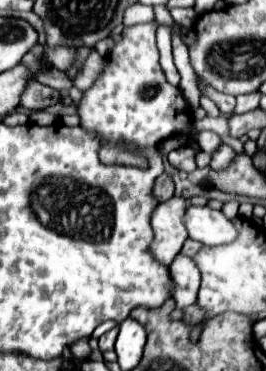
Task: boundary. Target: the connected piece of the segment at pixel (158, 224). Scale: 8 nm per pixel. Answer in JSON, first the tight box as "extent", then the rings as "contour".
{"extent":[151,196,187,266],"contour":[[[173,196],[167,202],[157,204],[157,208],[151,214],[151,228],[153,228],[151,254],[163,266],[171,264],[171,260],[179,254],[183,242],[187,240],[187,230],[183,226],[185,204],[187,204],[185,198]]]}

